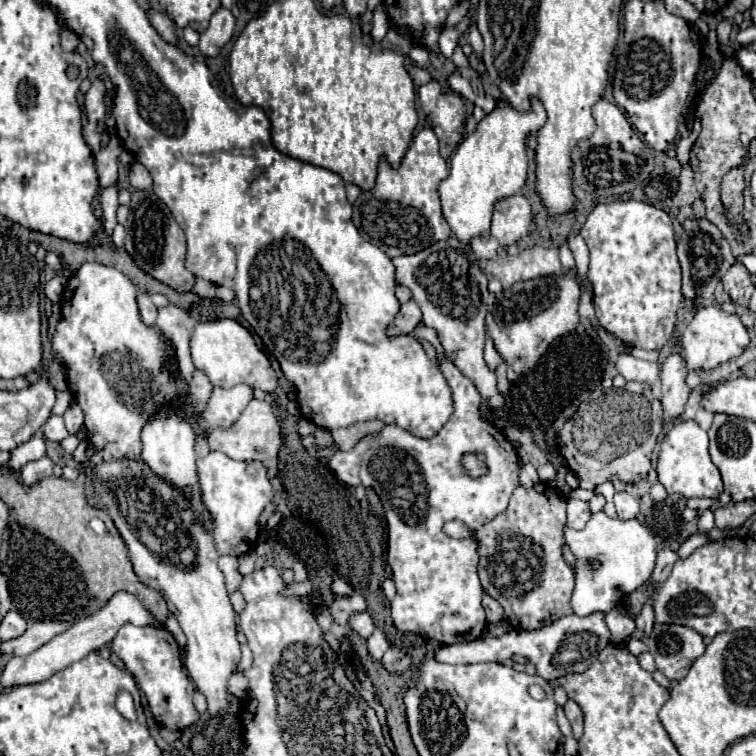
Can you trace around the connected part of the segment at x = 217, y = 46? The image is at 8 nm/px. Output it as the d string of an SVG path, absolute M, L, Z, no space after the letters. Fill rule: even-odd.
M224 6L212 16L210 26L206 28L206 32L200 34L200 44L198 50L202 52L202 56L210 58L210 56L218 56L220 50L224 48L224 44L232 38L234 34L234 16L230 10L226 10Z

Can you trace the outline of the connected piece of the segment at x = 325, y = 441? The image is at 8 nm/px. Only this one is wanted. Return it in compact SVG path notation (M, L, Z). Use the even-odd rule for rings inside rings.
M318 428L314 434L314 444L316 444L316 448L330 448L330 446L334 446L334 440L328 430Z

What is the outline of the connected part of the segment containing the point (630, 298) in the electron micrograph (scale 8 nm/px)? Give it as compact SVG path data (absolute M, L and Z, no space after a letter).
M636 200L598 204L582 226L582 238L590 250L588 282L594 290L594 310L600 326L628 346L662 350L672 338L676 310L684 300L670 216Z

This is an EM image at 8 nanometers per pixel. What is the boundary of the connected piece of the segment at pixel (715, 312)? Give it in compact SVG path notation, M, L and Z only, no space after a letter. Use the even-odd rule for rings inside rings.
M700 306L682 336L682 356L690 370L714 368L730 358L736 358L750 344L750 334L736 314L726 314L718 306Z

